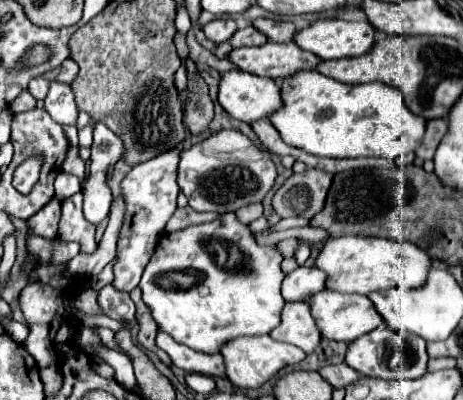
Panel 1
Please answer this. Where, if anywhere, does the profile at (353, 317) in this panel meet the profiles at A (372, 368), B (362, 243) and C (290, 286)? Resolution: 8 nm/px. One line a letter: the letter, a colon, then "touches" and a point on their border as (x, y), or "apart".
A: touches (363, 334)
B: touches (346, 292)
C: touches (313, 293)

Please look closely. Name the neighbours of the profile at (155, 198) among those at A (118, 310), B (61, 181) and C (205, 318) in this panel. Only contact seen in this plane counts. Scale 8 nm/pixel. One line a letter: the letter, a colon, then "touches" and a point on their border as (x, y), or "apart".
A: touches (119, 290)
B: apart
C: touches (149, 259)

